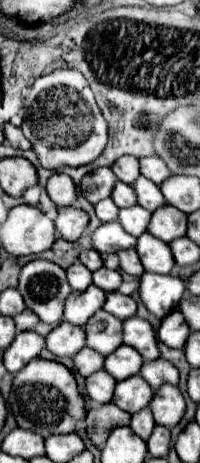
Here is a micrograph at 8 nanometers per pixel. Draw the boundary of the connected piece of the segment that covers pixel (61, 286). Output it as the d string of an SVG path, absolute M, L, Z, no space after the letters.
M33 259L19 273L17 285L27 309L31 309L43 323L57 325L63 317L63 303L71 293L65 271L47 261Z

